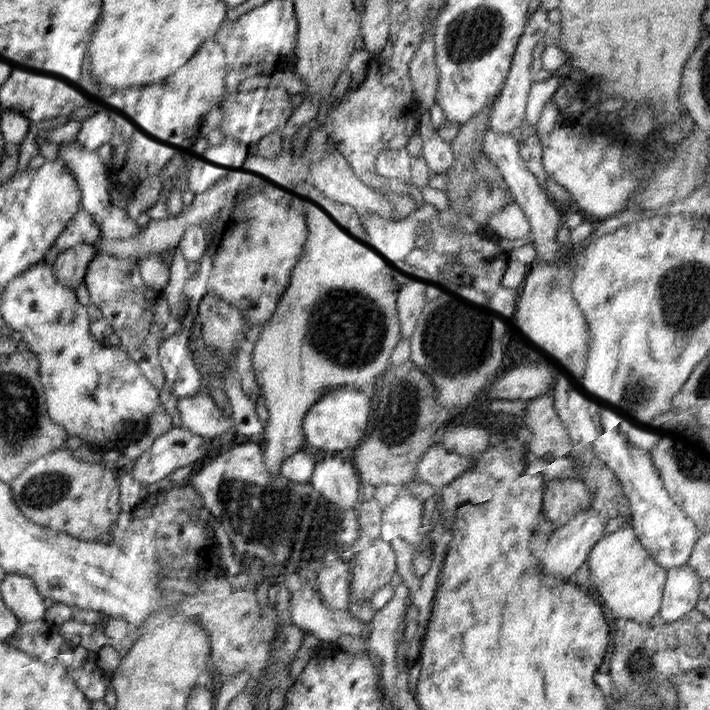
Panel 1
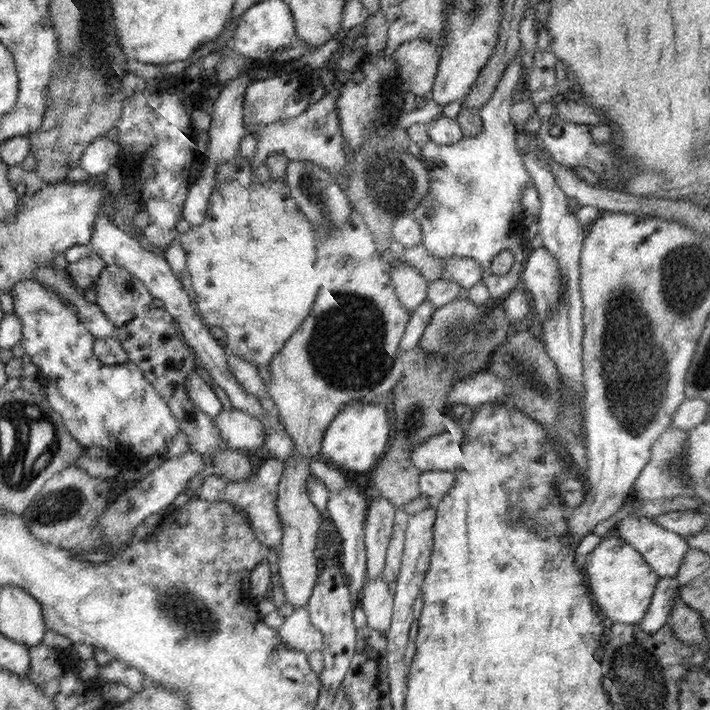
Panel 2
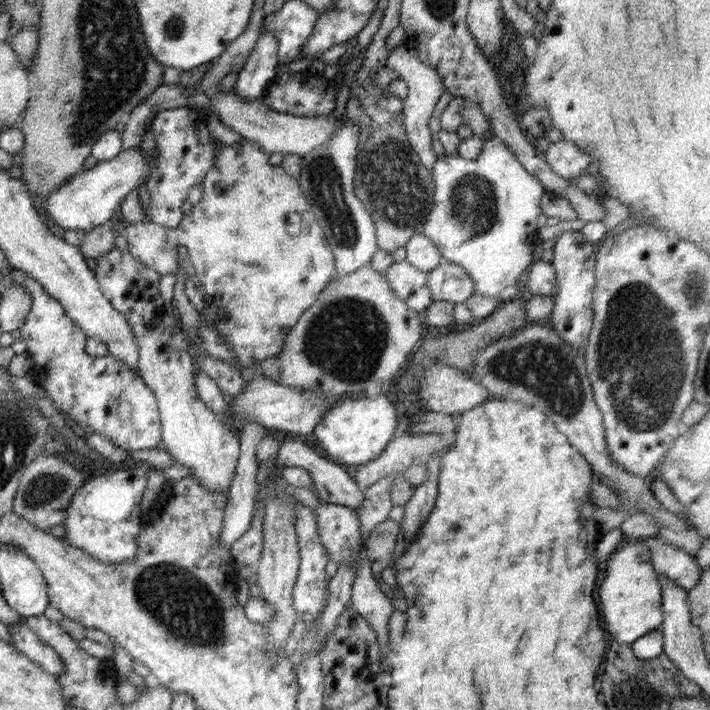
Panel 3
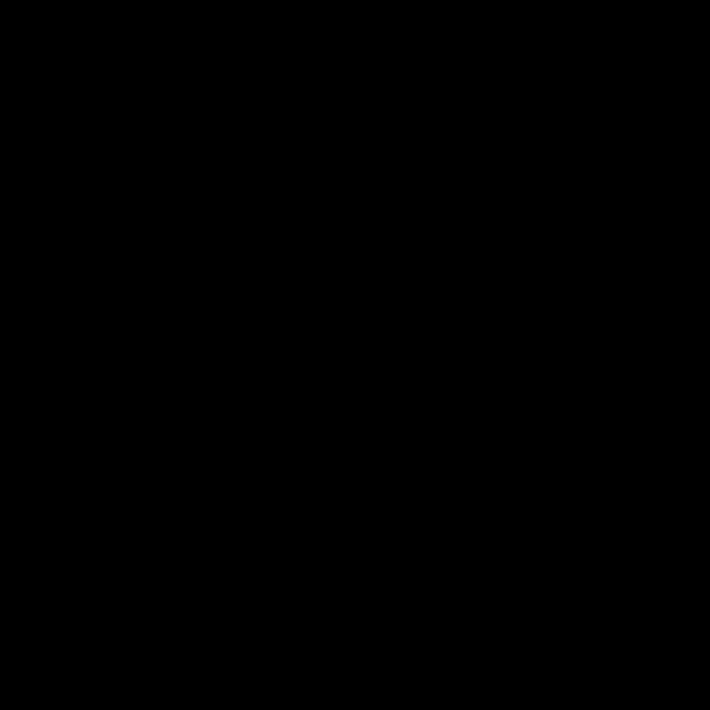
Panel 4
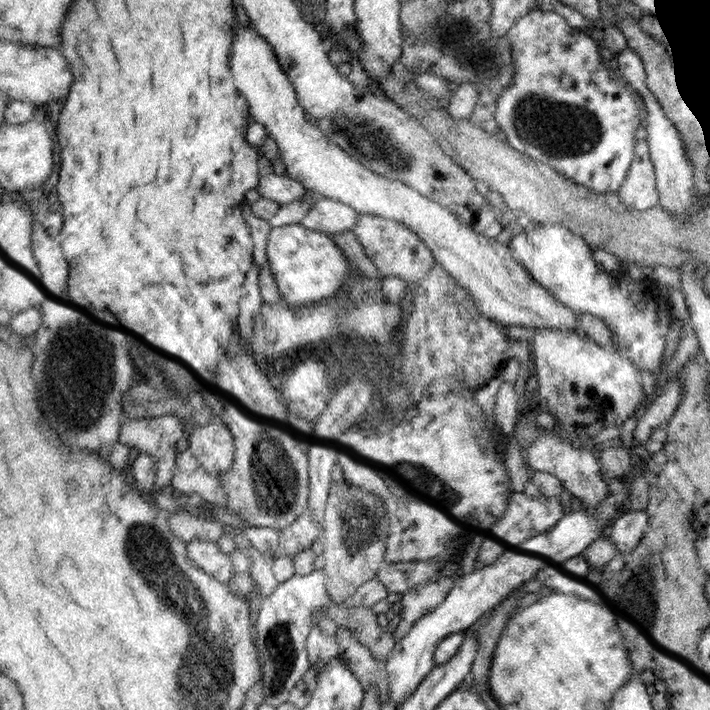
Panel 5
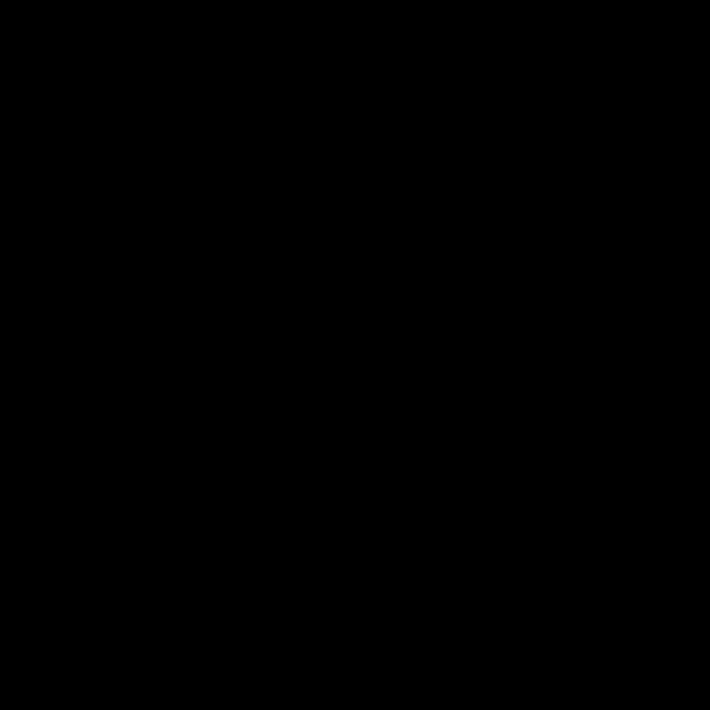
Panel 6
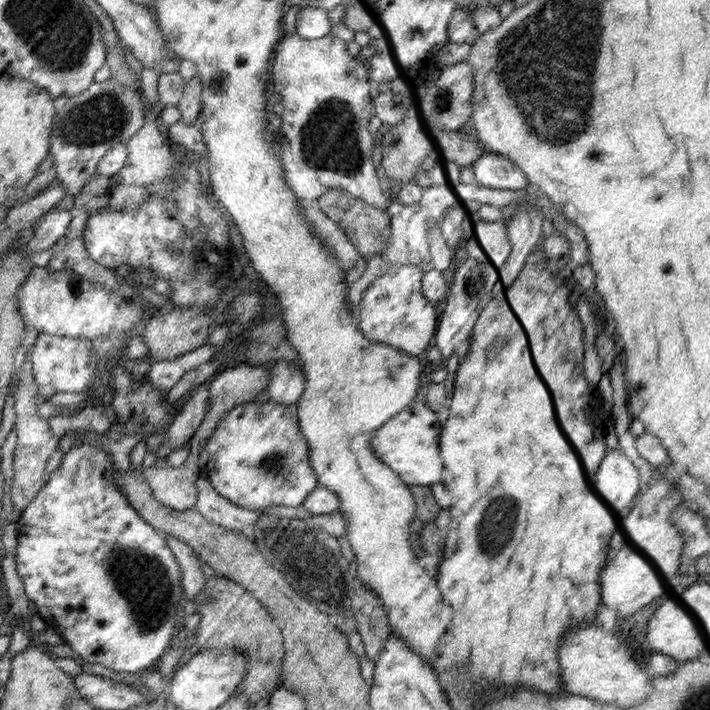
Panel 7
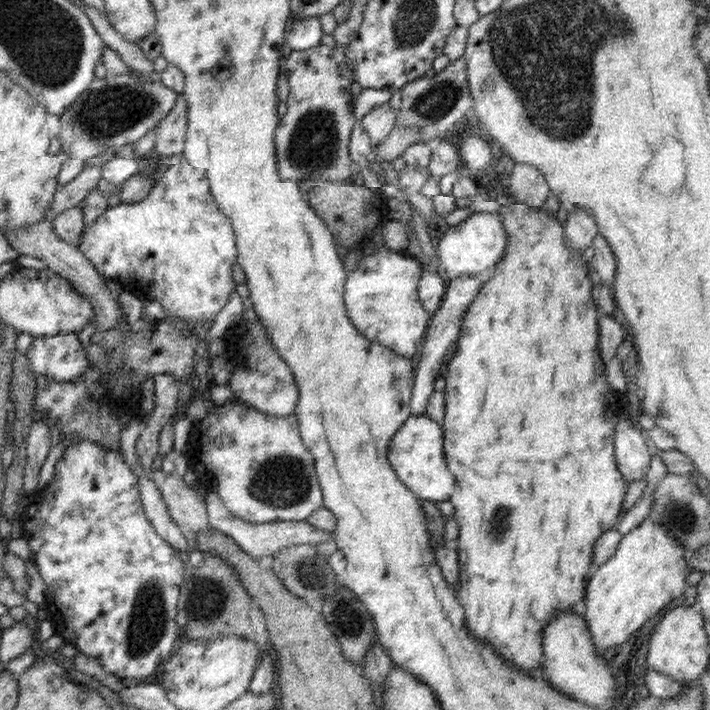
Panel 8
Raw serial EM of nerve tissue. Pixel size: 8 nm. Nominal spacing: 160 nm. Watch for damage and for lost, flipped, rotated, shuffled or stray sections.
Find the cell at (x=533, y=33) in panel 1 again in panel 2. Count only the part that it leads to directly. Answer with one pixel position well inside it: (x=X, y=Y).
(x=474, y=210)

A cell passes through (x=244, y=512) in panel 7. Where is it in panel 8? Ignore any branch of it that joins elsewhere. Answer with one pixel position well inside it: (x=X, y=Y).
(x=257, y=539)

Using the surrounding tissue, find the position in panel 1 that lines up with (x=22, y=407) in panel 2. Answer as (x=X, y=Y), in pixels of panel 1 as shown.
(x=7, y=391)

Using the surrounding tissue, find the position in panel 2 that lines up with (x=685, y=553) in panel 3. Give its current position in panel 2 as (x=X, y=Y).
(x=681, y=548)

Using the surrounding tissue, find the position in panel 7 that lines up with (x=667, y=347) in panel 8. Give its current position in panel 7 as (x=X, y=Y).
(x=648, y=345)

